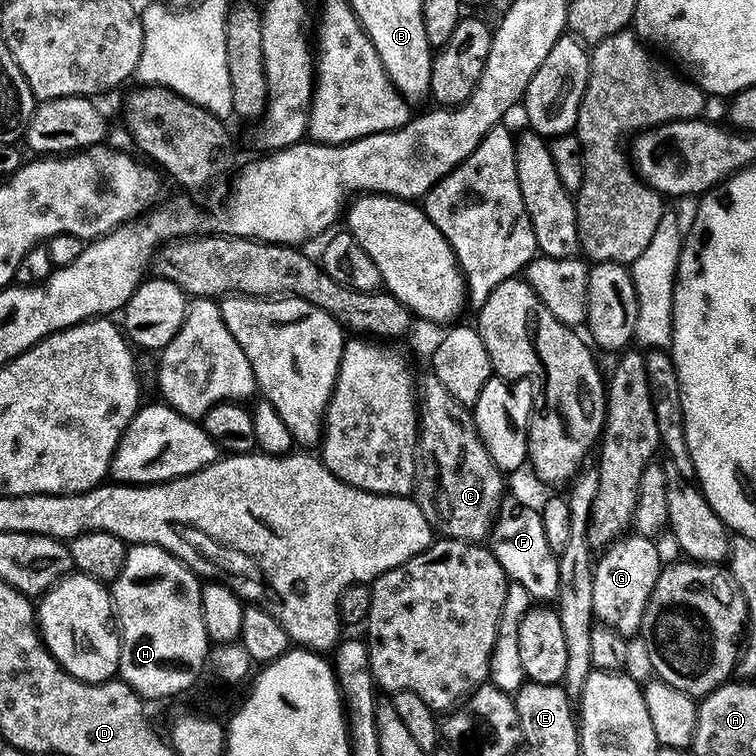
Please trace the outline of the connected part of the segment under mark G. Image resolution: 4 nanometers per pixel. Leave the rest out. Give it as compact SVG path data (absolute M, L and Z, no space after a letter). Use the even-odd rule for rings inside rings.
M625 534L603 549L601 556L604 557L601 560L599 557L594 564L595 619L625 638L635 637L640 632L650 594L654 594L654 586L658 586L662 571L656 540L637 534Z

